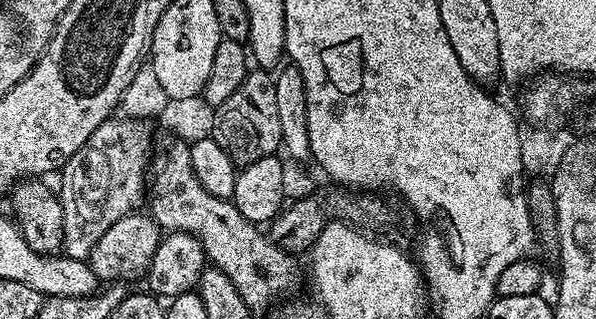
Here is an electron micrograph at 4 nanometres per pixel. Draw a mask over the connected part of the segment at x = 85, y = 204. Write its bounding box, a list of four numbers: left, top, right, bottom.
[60,116,150,259]

